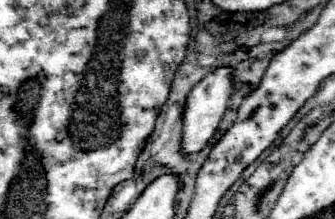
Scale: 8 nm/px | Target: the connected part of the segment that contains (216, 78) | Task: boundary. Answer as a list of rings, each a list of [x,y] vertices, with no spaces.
[[[230,66],[216,68],[190,90],[190,94],[186,98],[186,108],[184,108],[184,138],[182,138],[184,154],[200,152],[206,146],[206,142],[214,136],[224,112],[230,106],[230,96],[232,96],[232,88],[234,88],[232,72],[234,70]]]

